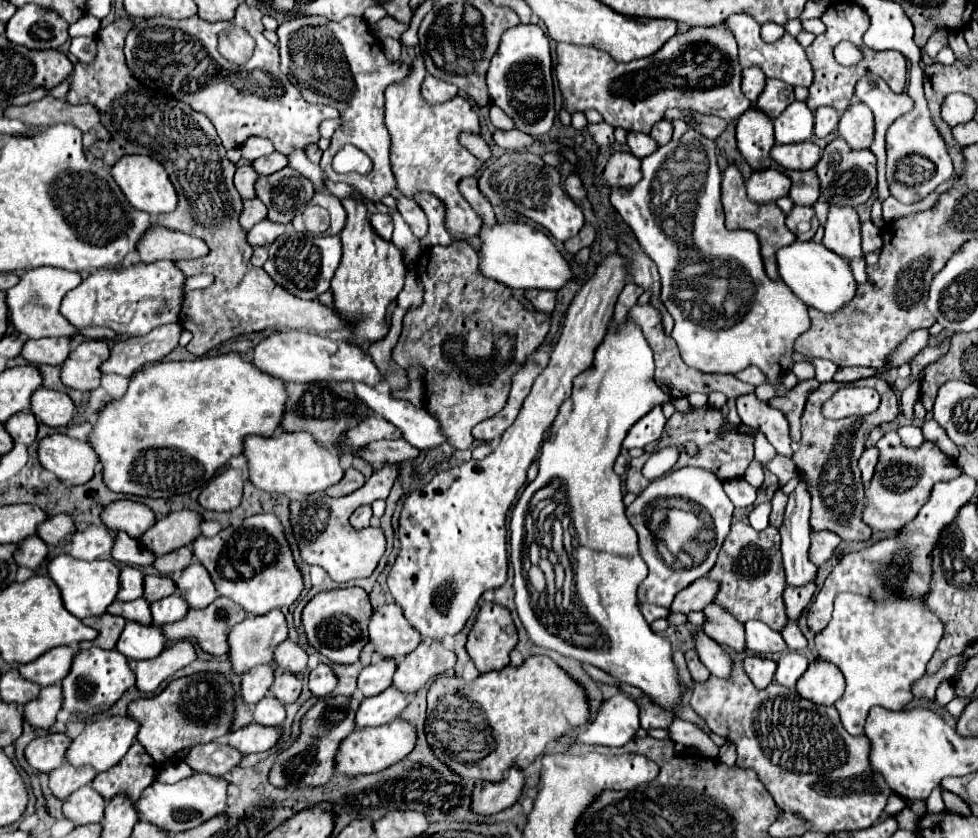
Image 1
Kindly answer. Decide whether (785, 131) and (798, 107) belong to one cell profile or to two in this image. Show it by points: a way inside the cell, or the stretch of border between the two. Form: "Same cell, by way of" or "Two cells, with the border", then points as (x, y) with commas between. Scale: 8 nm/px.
Same cell, by way of (795, 132)

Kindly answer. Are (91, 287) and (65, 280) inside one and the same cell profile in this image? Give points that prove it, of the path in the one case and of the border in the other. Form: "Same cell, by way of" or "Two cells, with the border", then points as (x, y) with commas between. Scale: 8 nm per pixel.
Two cells, with the border (84, 276), (82, 283), (78, 284), (73, 290), (70, 290), (60, 304), (60, 314), (70, 323)

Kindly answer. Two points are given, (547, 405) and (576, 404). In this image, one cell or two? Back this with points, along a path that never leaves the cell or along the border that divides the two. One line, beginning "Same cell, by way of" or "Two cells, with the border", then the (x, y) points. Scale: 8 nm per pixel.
Two cells, with the border (539, 452), (547, 431), (550, 429), (554, 418), (558, 415), (562, 402), (571, 396), (574, 378), (590, 368), (594, 361), (595, 353)

